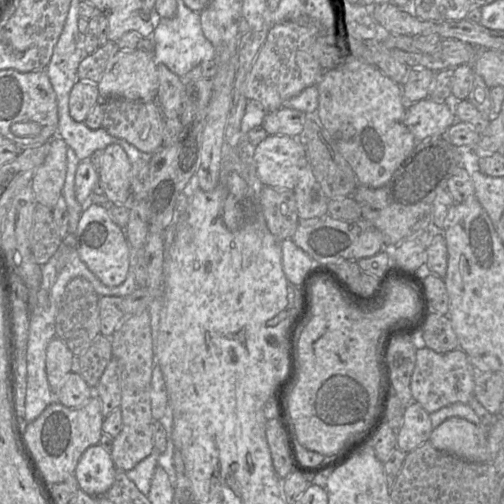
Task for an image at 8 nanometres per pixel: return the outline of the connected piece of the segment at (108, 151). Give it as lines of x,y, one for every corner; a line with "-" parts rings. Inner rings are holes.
118,144
95,151
89,159
98,170
99,186
111,205
129,205
131,201
131,162

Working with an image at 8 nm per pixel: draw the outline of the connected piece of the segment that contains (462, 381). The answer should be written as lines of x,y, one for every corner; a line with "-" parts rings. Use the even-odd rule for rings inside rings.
429,348
416,350
416,362
411,376
411,393
416,403
429,414
455,403
467,404
474,398
473,365
468,355
457,348
437,353

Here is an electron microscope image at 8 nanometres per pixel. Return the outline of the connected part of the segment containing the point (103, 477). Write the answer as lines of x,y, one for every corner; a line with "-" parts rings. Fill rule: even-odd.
93,445
79,459
74,471
79,489
90,496
102,495
113,485
116,468
111,458
110,447

